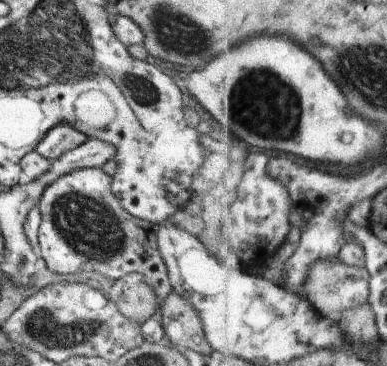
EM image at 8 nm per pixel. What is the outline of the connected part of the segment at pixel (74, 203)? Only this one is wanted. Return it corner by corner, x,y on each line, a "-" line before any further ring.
103,167
76,169
52,181
37,203
42,215
38,254
47,269
65,276
93,271
117,279
126,272
139,272
154,289
161,305
171,294
172,285
156,244
154,225
131,215
111,191
111,184
112,175

